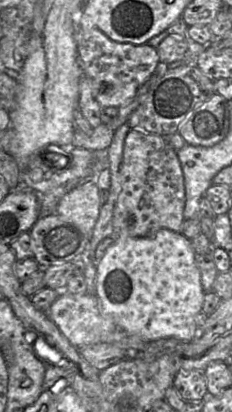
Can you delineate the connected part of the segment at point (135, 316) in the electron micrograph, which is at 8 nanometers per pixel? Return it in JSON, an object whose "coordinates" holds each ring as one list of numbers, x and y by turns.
{"coordinates":[[160,229,149,237,115,237,97,263,96,296,102,311,119,329,148,341,167,338,192,341,196,338,195,318,202,311,205,296,195,256,191,240,168,229]]}

